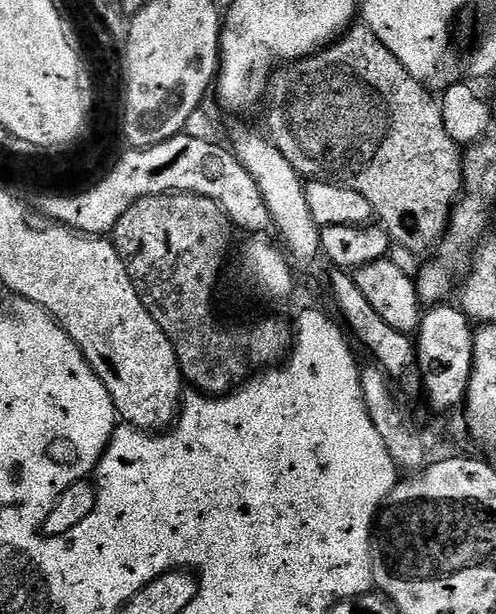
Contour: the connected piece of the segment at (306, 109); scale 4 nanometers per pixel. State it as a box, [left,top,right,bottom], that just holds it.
[265,25,465,256]

